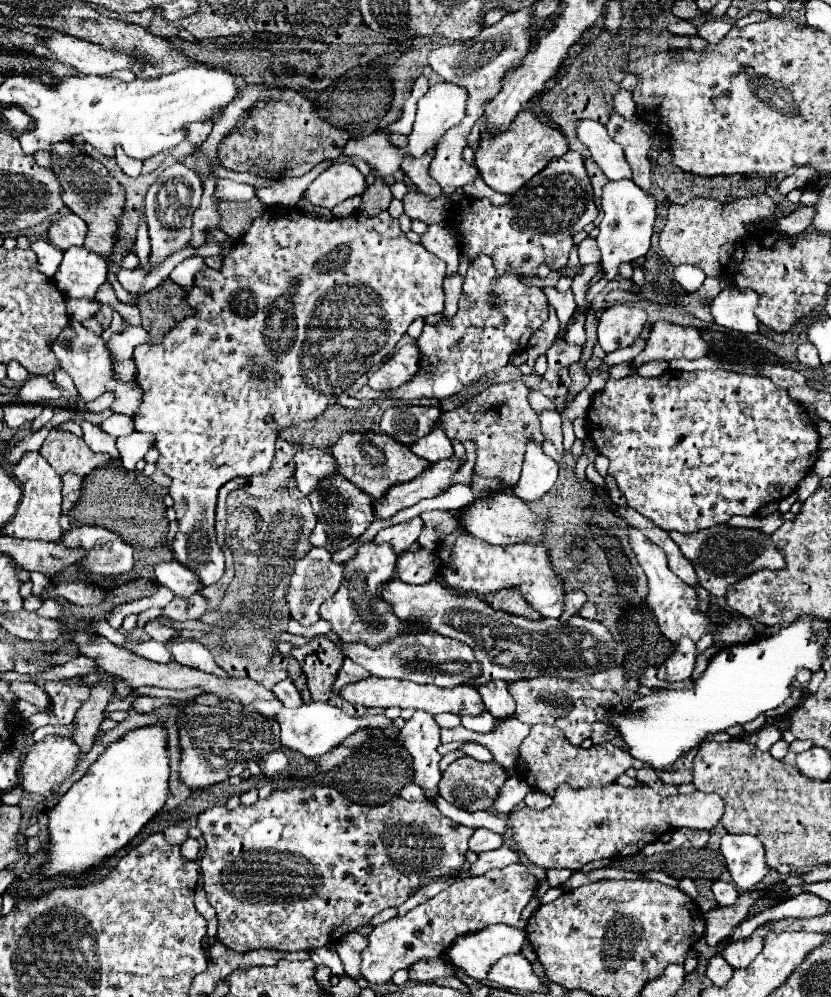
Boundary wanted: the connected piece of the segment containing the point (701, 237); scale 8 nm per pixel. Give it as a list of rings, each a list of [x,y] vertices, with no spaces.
[[[767,194],[741,198],[731,204],[721,204],[711,198],[693,198],[687,204],[671,204],[667,222],[659,234],[659,246],[669,264],[691,264],[705,272],[707,278],[721,278],[723,266],[719,264],[719,248],[725,242],[735,244],[749,232],[749,224],[759,220],[775,220],[775,202]]]

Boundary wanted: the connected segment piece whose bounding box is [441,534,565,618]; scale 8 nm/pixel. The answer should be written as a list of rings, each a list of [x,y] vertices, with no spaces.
[[[461,534],[455,540],[453,554],[449,566],[441,564],[441,574],[445,584],[461,594],[489,594],[501,588],[517,586],[525,600],[543,616],[543,618],[559,618],[563,612],[563,584],[549,566],[547,548],[543,544],[513,544],[513,546],[493,546],[483,540]]]

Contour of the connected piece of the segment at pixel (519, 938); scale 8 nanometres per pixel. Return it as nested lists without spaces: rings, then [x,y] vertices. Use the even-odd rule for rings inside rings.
[[[493,924],[481,932],[457,938],[445,956],[475,980],[485,980],[489,964],[505,954],[517,954],[525,942],[525,932],[517,926]]]

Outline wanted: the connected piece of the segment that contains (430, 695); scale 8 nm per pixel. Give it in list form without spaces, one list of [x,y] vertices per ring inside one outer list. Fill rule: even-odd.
[[[367,676],[359,682],[347,684],[341,688],[341,698],[345,698],[351,704],[361,704],[361,706],[381,706],[381,708],[413,708],[413,710],[425,710],[431,714],[441,714],[441,712],[455,712],[459,716],[465,714],[481,714],[485,710],[485,706],[481,704],[481,696],[479,692],[469,686],[463,684],[461,688],[437,688],[431,684],[415,684],[409,680],[393,680],[393,678],[377,678],[377,676]]]

